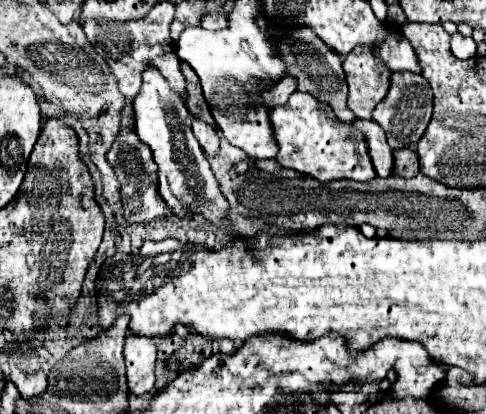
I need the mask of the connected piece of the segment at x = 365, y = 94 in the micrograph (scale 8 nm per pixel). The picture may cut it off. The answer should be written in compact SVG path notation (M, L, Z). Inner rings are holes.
M356 46L344 60L344 72L348 82L348 108L364 120L372 118L372 110L390 90L392 72L380 68L380 60L368 50L368 46Z

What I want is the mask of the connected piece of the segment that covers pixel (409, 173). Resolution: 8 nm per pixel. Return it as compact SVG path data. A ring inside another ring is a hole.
M402 148L400 152L394 152L392 174L402 178L414 178L418 174L418 160L412 148Z

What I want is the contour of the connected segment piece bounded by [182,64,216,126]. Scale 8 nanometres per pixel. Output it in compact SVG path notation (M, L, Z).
M182 64L182 74L188 80L188 110L190 110L190 114L194 118L200 118L202 122L208 122L210 126L216 126L214 118L210 114L210 108L208 108L208 104L204 100L198 74L190 66L186 66L186 64Z

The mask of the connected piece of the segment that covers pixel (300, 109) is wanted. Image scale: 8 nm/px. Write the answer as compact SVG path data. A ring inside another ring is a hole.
M294 92L284 106L272 108L270 124L274 130L274 140L278 144L276 160L284 168L298 170L304 176L316 178L320 182L368 182L376 176L368 148L364 140L360 140L360 132L356 132L352 124L338 124L338 120L332 116L332 110L306 92Z

